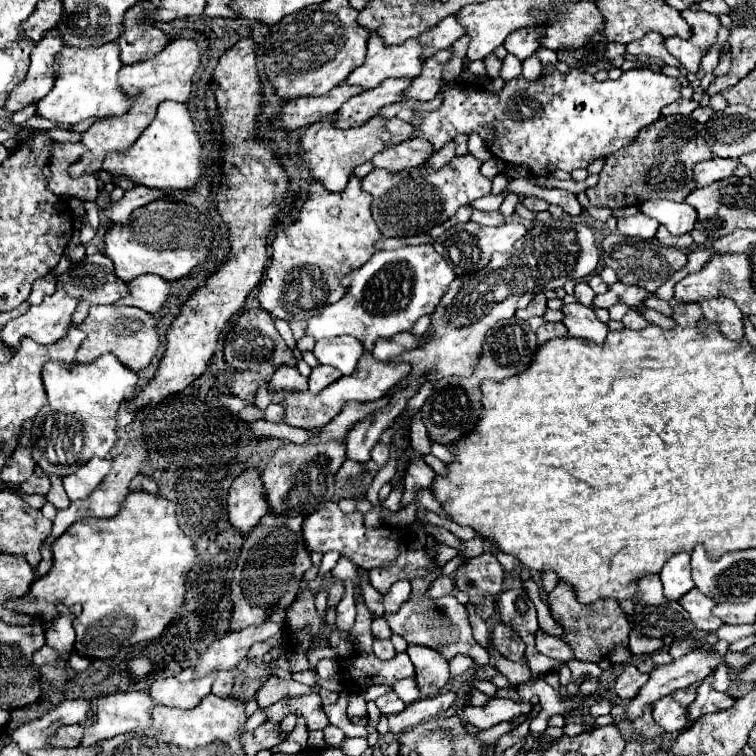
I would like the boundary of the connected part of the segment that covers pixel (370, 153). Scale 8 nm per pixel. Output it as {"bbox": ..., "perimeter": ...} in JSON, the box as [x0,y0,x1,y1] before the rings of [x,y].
{"bbox":[301,116,387,192],"perimeter":[[[375,116],[373,120],[357,128],[337,128],[333,122],[323,122],[315,132],[315,126],[311,126],[301,140],[301,152],[305,162],[309,164],[313,178],[321,180],[327,190],[341,192],[347,186],[349,176],[357,166],[361,166],[363,162],[369,162],[377,152],[383,152],[387,148],[387,144],[377,136],[377,132],[383,130],[383,124],[385,124],[385,118]]]}

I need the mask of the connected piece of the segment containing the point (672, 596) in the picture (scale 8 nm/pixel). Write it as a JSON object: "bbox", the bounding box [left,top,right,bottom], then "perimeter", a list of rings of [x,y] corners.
{"bbox":[659,552,695,600],"perimeter":[[[679,552],[677,556],[671,556],[659,576],[669,600],[679,600],[685,592],[693,590],[695,584],[689,574],[689,552]]]}

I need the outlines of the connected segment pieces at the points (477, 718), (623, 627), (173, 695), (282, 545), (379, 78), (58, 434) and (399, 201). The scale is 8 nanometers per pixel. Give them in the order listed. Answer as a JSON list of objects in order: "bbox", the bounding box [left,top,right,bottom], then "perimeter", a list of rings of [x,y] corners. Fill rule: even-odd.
[{"bbox":[459,698,533,730],"perimeter":[[[491,698],[485,706],[475,708],[475,706],[465,706],[459,710],[459,718],[463,724],[473,724],[479,730],[493,728],[499,722],[513,720],[515,716],[523,714],[527,716],[529,710],[533,708],[531,702],[527,700],[511,700],[511,698]]]},{"bbox":[547,580,631,662],"perimeter":[[[561,580],[553,588],[553,592],[549,592],[547,602],[551,608],[551,616],[565,628],[565,642],[571,646],[573,656],[577,660],[599,662],[605,656],[609,656],[609,652],[617,644],[625,644],[625,646],[629,644],[631,628],[617,600],[599,600],[593,604],[581,604],[575,596],[575,588]]]},{"bbox":[149,672,217,710],"perimeter":[[[211,672],[205,678],[191,680],[191,682],[179,682],[177,678],[163,678],[163,680],[155,680],[149,686],[149,692],[163,706],[189,710],[189,708],[195,708],[205,696],[211,694],[211,686],[215,678],[217,678],[217,672]]]},{"bbox":[231,514,311,630],"perimeter":[[[265,514],[259,524],[245,536],[231,582],[231,630],[259,626],[273,612],[287,610],[293,604],[303,574],[311,568],[311,552],[303,540],[303,520],[305,516],[301,514]]]},{"bbox":[347,32,423,90],"perimeter":[[[371,32],[371,40],[367,42],[367,60],[361,68],[351,72],[351,76],[347,78],[347,84],[359,84],[369,90],[369,88],[379,86],[387,78],[401,78],[401,76],[417,78],[423,68],[421,54],[423,54],[423,44],[419,42],[419,38],[409,38],[407,42],[399,46],[385,46],[383,38],[377,32]]]},{"bbox":[33,354,137,476],"perimeter":[[[113,354],[100,356],[91,364],[73,364],[73,368],[61,362],[47,362],[43,368],[43,384],[47,390],[47,404],[33,420],[33,460],[49,474],[69,476],[77,472],[91,456],[107,456],[117,442],[117,413],[123,398],[127,398],[137,386],[137,374],[124,367]]]},{"bbox":[361,156,491,238],"perimeter":[[[455,156],[443,168],[417,166],[401,172],[389,172],[375,168],[361,180],[361,188],[373,196],[371,212],[377,220],[383,238],[427,234],[433,226],[443,224],[461,206],[473,204],[473,200],[491,194],[491,180],[481,174],[481,162],[471,156]]]}]

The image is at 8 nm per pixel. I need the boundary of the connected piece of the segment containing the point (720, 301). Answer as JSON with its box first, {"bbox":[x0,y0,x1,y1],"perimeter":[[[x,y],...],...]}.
{"bbox":[699,296,743,338],"perimeter":[[[725,296],[719,298],[709,298],[709,300],[701,300],[699,302],[703,316],[707,320],[713,320],[717,324],[721,324],[723,328],[727,328],[727,336],[729,338],[743,338],[743,314],[737,308],[737,304]]]}

